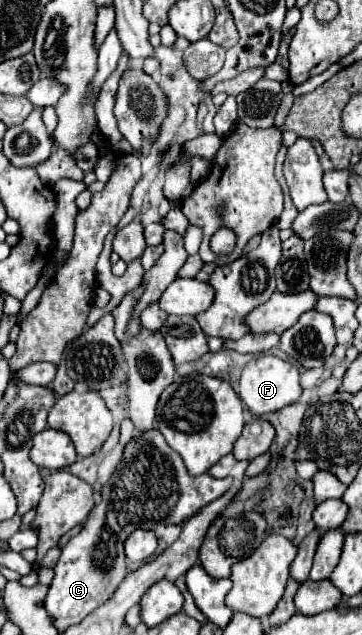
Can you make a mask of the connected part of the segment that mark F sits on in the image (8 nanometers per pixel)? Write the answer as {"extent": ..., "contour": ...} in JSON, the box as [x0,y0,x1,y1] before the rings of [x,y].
{"extent":[239,355,301,417],"contour":[[[259,355],[257,359],[251,359],[241,373],[239,397],[255,417],[279,411],[279,409],[295,403],[301,397],[299,371],[293,363],[283,361],[275,355]]]}

